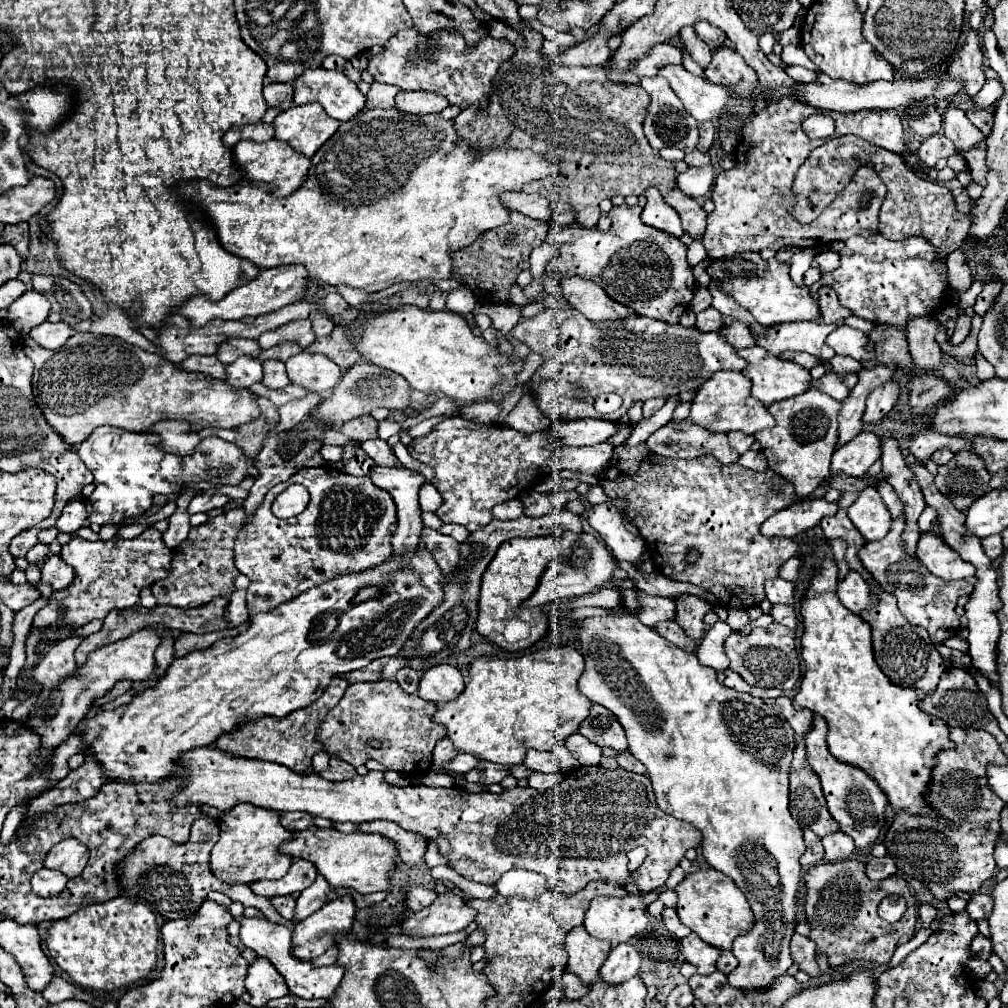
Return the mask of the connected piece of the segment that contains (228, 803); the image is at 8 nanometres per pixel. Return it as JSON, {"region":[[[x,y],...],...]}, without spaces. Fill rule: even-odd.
{"region":[[[193,748],[179,756],[175,762],[175,770],[165,780],[183,780],[183,786],[169,800],[171,806],[189,806],[189,804],[209,804],[223,812],[229,808],[251,802],[261,808],[273,808],[277,812],[287,810],[303,810],[321,818],[329,818],[333,822],[369,822],[369,820],[391,820],[397,822],[405,830],[413,830],[427,840],[435,840],[435,830],[439,832],[437,844],[439,854],[449,860],[449,866],[467,880],[495,886],[497,880],[513,868],[525,868],[539,874],[545,874],[553,886],[565,884],[565,894],[573,894],[583,890],[589,882],[603,880],[613,882],[617,886],[637,884],[641,892],[651,892],[661,888],[669,878],[669,872],[679,866],[681,858],[689,848],[701,846],[701,832],[681,822],[669,814],[665,814],[655,800],[655,792],[651,780],[645,774],[627,772],[623,768],[607,770],[601,766],[581,766],[579,770],[567,774],[557,786],[551,790],[539,792],[531,786],[517,786],[513,790],[505,790],[503,794],[491,792],[467,792],[459,786],[453,788],[429,788],[429,786],[391,786],[385,782],[383,772],[369,772],[367,776],[357,776],[349,782],[329,782],[319,774],[295,774],[287,766],[273,762],[257,762],[245,758],[233,758],[231,754],[221,754],[215,748]],[[645,846],[647,858],[639,870],[629,872],[627,868],[627,852],[631,848]]]}

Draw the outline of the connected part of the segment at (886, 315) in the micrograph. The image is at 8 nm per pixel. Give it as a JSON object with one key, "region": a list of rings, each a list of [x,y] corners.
{"region":[[[873,234],[871,238],[853,236],[845,242],[841,254],[841,266],[829,274],[823,274],[821,279],[809,287],[810,291],[817,292],[823,285],[833,286],[833,290],[839,296],[841,306],[849,308],[855,316],[869,320],[877,326],[893,326],[899,328],[903,334],[907,334],[907,324],[911,318],[917,316],[933,316],[949,302],[949,274],[947,266],[941,262],[939,252],[935,246],[923,238],[923,236],[907,236],[903,240],[887,240],[883,234]]]}

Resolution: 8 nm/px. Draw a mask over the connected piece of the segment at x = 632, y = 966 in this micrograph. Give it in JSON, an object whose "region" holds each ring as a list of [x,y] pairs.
{"region":[[[629,942],[617,944],[609,952],[605,964],[601,966],[601,980],[609,982],[609,984],[621,984],[639,972],[641,962],[643,962],[643,958],[639,956],[639,952],[635,950],[633,944],[629,944]]]}

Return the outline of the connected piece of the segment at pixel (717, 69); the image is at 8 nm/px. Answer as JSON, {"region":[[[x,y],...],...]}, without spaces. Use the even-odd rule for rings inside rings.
{"region":[[[719,46],[713,50],[713,60],[705,68],[705,78],[717,84],[729,84],[739,94],[749,94],[757,86],[755,70],[733,48]]]}

